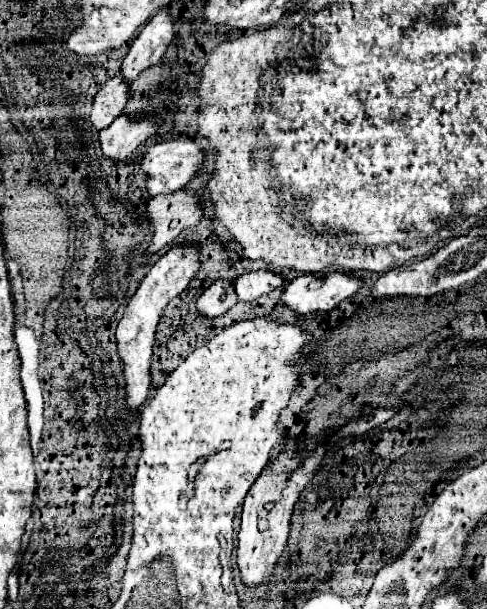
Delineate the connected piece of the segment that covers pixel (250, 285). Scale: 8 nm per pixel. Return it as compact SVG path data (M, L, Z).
M269 269L251 271L241 275L235 281L235 291L241 301L253 301L265 293L271 293L273 289L281 287L285 283L285 277L281 273L273 273Z

